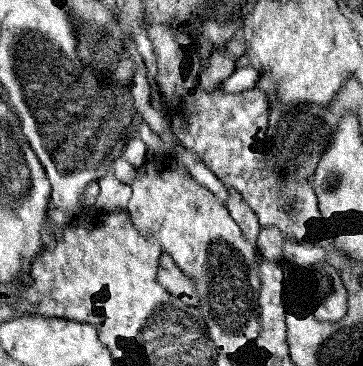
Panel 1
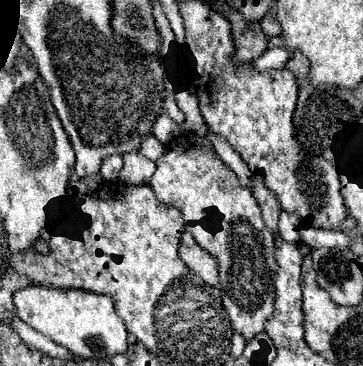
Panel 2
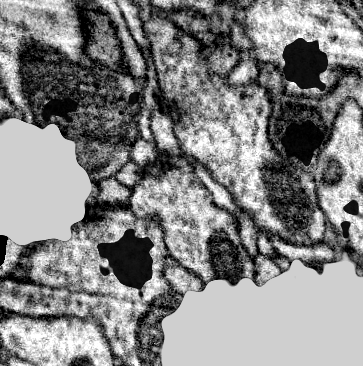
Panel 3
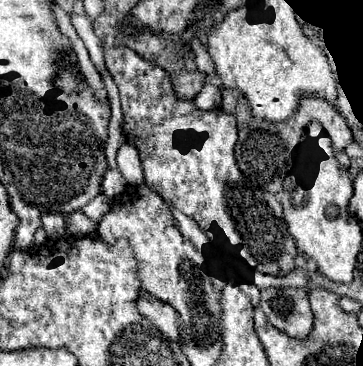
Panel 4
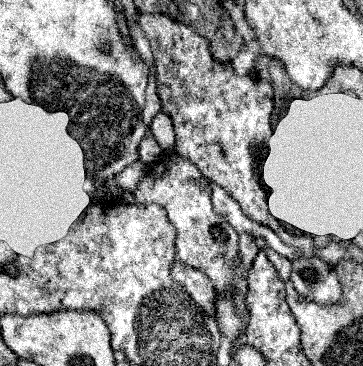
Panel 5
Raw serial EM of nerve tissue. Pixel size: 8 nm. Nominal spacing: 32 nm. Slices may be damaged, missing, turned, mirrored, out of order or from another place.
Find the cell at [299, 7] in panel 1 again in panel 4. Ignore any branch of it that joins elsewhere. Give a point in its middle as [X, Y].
[261, 50]

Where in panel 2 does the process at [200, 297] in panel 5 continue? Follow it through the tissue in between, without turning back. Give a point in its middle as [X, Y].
[199, 261]

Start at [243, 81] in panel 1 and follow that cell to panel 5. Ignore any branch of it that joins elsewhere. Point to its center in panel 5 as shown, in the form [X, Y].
[244, 65]

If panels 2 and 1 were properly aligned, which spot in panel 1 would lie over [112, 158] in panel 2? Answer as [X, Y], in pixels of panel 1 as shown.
[88, 185]

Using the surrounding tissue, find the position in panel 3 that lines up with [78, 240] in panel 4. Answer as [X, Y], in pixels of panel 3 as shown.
[110, 207]

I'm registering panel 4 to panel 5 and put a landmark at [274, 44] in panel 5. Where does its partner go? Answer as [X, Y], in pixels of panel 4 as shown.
[237, 73]

